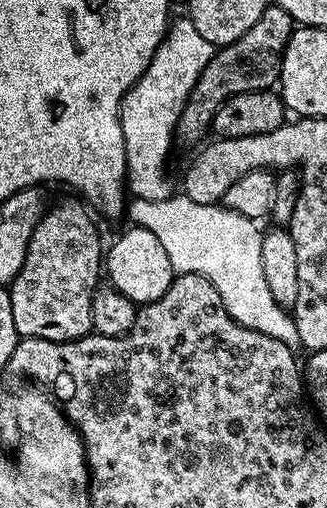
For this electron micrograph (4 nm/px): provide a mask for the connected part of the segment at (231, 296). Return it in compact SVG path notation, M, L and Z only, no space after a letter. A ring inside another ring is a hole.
M185 196L164 200L131 197L128 218L129 214L133 225L143 226L160 240L168 260L172 260L175 275L204 276L220 292L224 308L228 308L240 325L264 332L291 348L299 345L291 311L276 301L272 288L268 288L268 280L264 280L264 264L260 264L263 231L258 230L255 219L240 216L221 204L196 204L196 200Z

